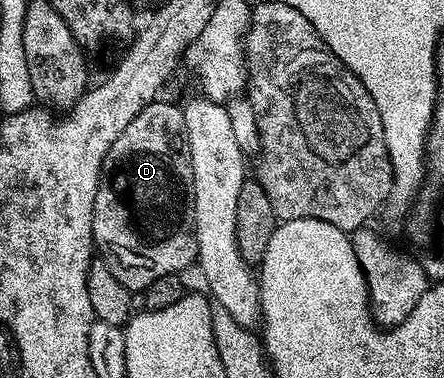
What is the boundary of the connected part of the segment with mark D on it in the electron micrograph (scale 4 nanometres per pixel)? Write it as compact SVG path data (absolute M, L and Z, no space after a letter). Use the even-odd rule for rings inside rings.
M155 100L146 105L132 120L132 124L128 124L128 128L124 128L124 132L120 132L120 136L116 136L116 140L112 140L112 148L108 148L106 158L102 161L102 175L96 188L96 204L92 204L94 244L95 247L102 249L103 246L106 249L103 254L101 251L100 261L108 264L112 276L116 276L116 280L120 280L120 284L124 284L124 288L128 288L132 292L146 290L148 284L152 284L152 280L160 280L160 276L181 275L182 270L195 265L198 257L198 245L196 244L196 232L194 231L194 177L192 176L192 160L188 148L188 132L184 124L184 112L181 105L176 104L176 106L173 106L170 102L162 101Z

